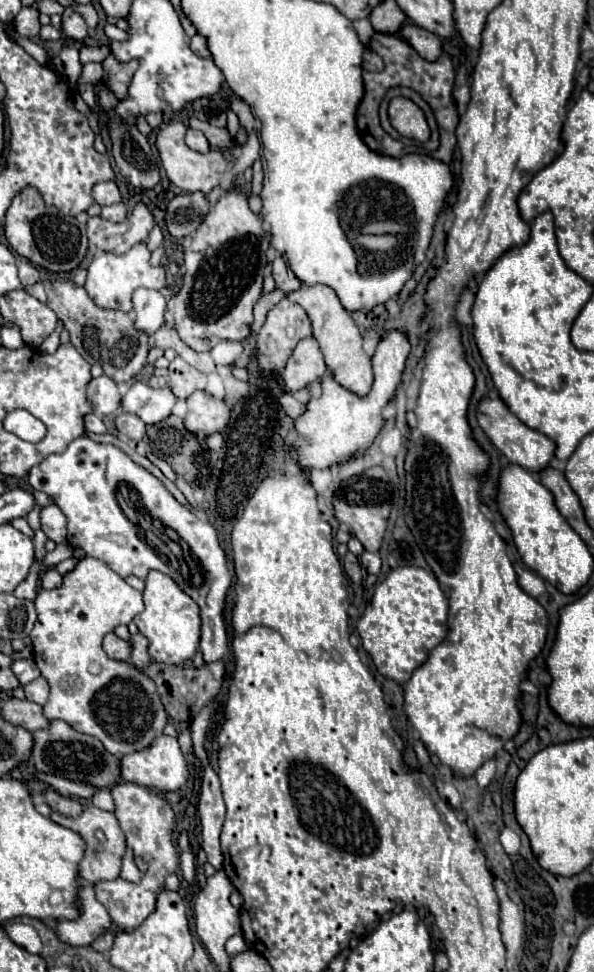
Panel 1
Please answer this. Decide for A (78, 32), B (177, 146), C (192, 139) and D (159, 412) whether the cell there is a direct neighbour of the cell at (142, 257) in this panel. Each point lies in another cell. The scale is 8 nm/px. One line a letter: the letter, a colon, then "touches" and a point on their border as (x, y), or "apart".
A: apart
B: apart
C: apart
D: apart

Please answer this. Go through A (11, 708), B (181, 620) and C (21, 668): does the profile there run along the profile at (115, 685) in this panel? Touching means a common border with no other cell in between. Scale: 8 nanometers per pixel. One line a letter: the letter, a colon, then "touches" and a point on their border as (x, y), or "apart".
A: touches (44, 715)
B: touches (144, 606)
C: touches (37, 666)

